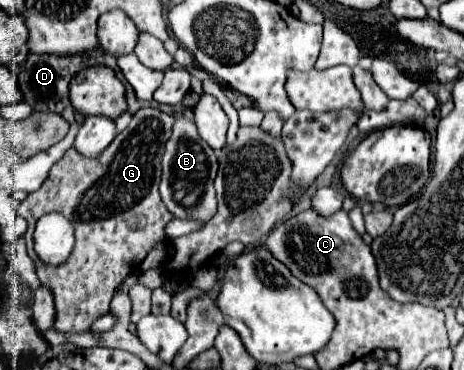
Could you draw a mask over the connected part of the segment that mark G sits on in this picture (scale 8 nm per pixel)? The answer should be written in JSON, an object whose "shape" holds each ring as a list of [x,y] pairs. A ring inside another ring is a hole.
{"shape":[[[153,107],[139,109],[133,115],[127,129],[123,129],[99,157],[95,157],[95,159],[81,157],[81,153],[77,153],[77,149],[71,147],[65,153],[65,157],[61,157],[61,161],[57,161],[51,167],[45,183],[37,191],[27,195],[27,199],[17,209],[19,215],[29,223],[25,241],[27,241],[27,253],[37,267],[37,277],[39,277],[41,285],[51,289],[51,293],[55,297],[55,325],[53,325],[55,331],[59,331],[59,333],[89,331],[93,321],[97,321],[97,317],[103,317],[105,313],[109,313],[109,303],[113,299],[113,293],[121,285],[121,281],[129,273],[139,269],[145,255],[157,243],[165,241],[165,227],[173,219],[173,215],[165,209],[157,187],[159,187],[159,177],[161,177],[161,167],[159,167],[161,155],[163,155],[165,143],[171,135],[171,125],[173,125],[171,115],[167,115],[159,109],[153,109]],[[51,211],[61,213],[75,227],[75,249],[73,249],[73,255],[71,255],[69,263],[65,265],[65,269],[43,269],[43,265],[37,265],[37,255],[33,251],[31,235],[33,235],[35,223],[41,215],[51,213]]]}

